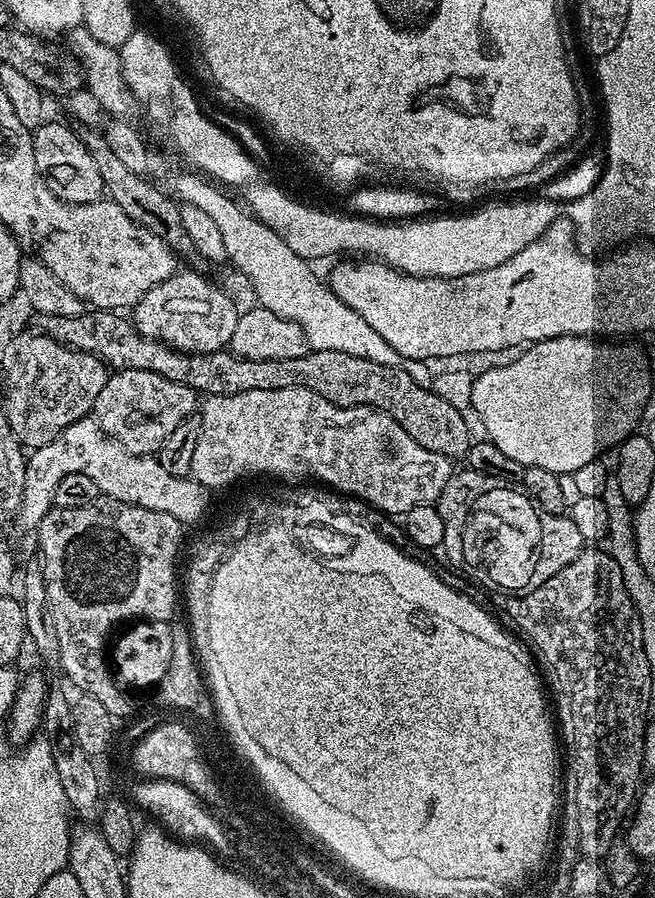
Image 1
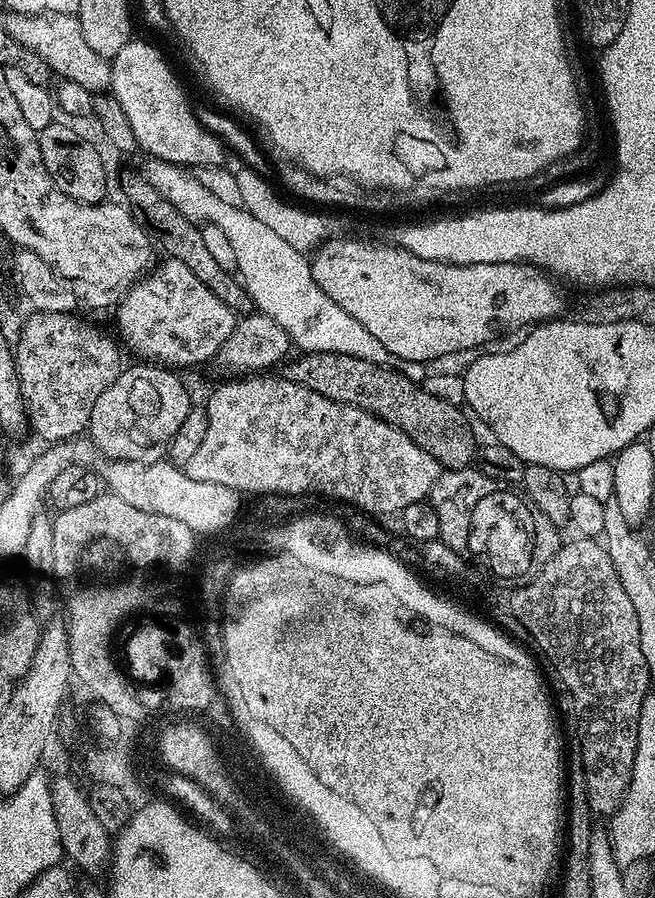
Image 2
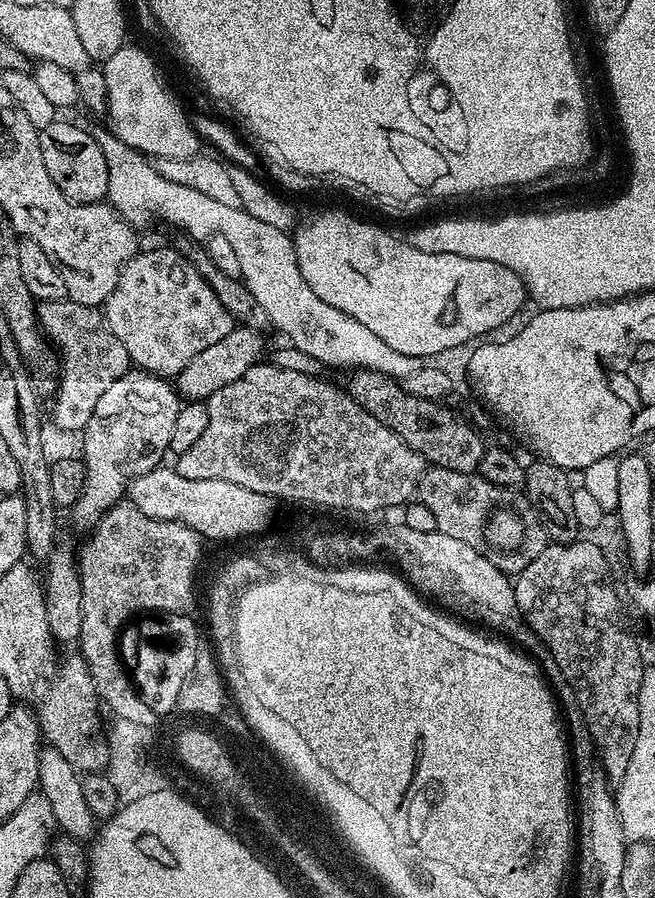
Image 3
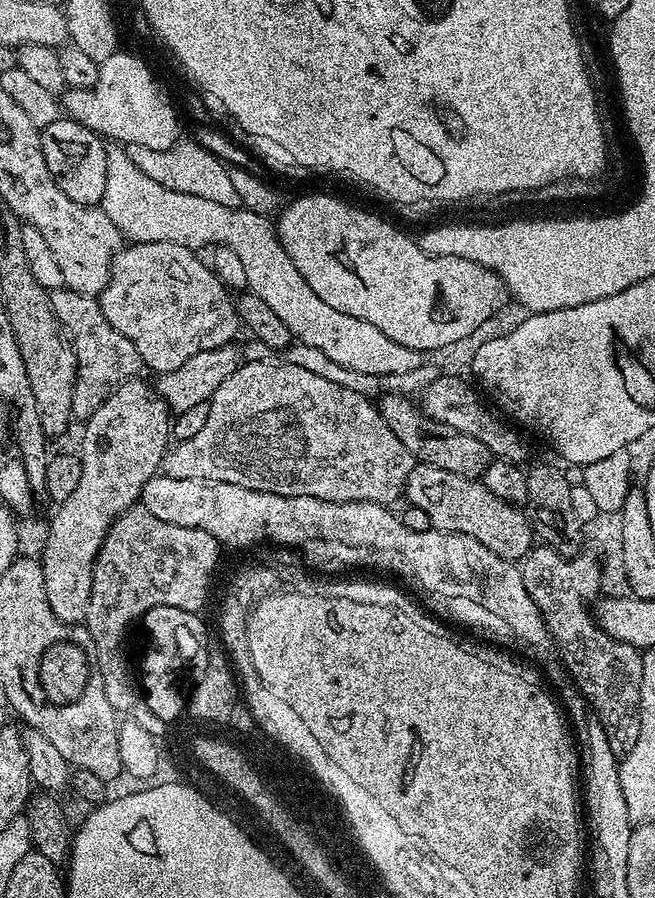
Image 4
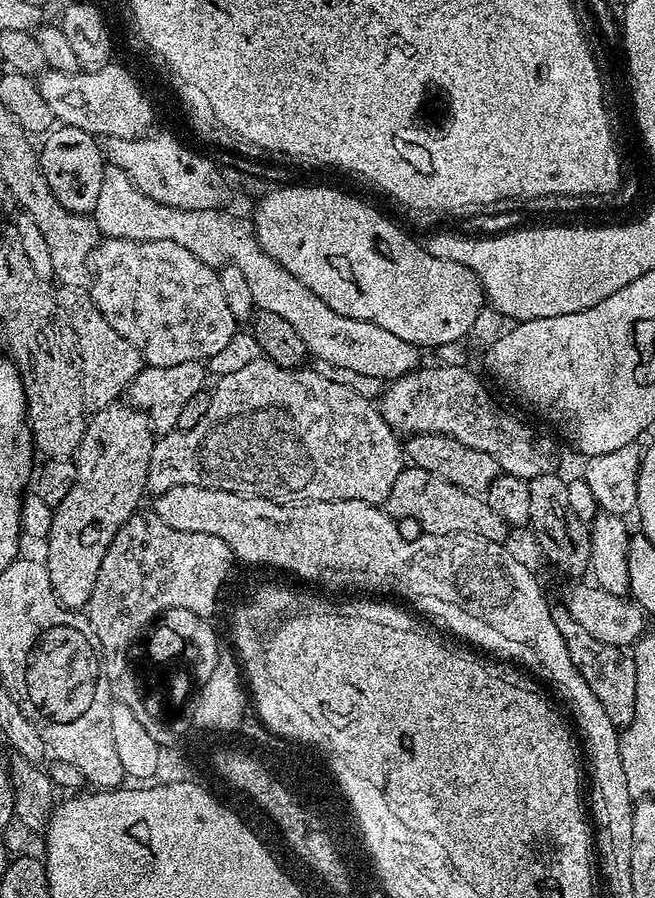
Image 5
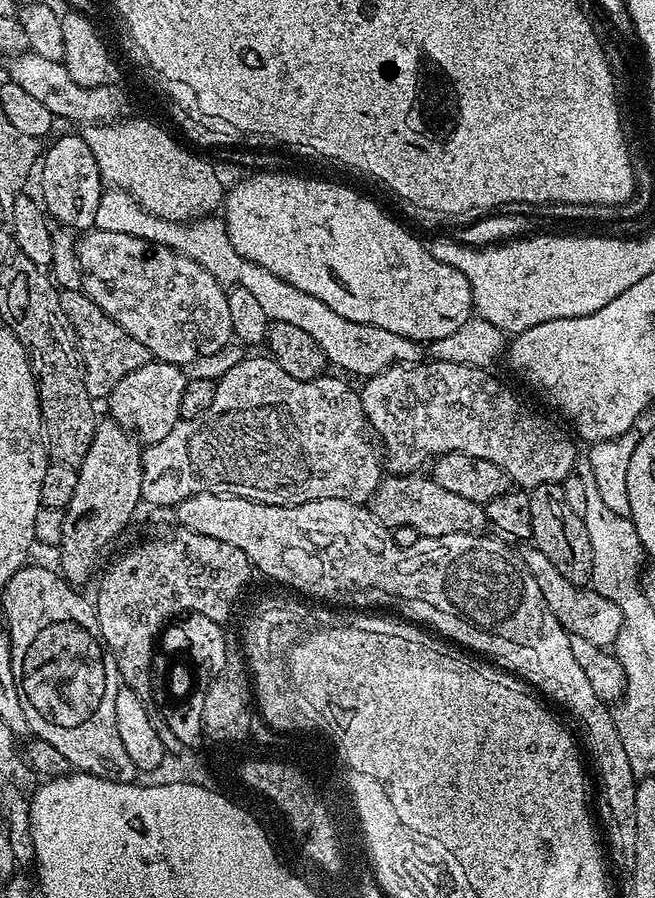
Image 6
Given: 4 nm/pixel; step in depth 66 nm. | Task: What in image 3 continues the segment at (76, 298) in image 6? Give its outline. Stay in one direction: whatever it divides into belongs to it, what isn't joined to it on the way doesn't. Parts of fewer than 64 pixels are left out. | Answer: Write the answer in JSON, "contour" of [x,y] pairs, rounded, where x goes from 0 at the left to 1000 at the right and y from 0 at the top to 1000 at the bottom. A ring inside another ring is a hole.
{"contour":[[[102,332],[70,334],[60,340],[56,352],[63,366],[87,388],[92,400],[92,423],[85,448],[79,452],[79,465],[95,479],[127,480],[156,439],[200,411],[197,391],[168,367],[153,343],[128,341]]]}

